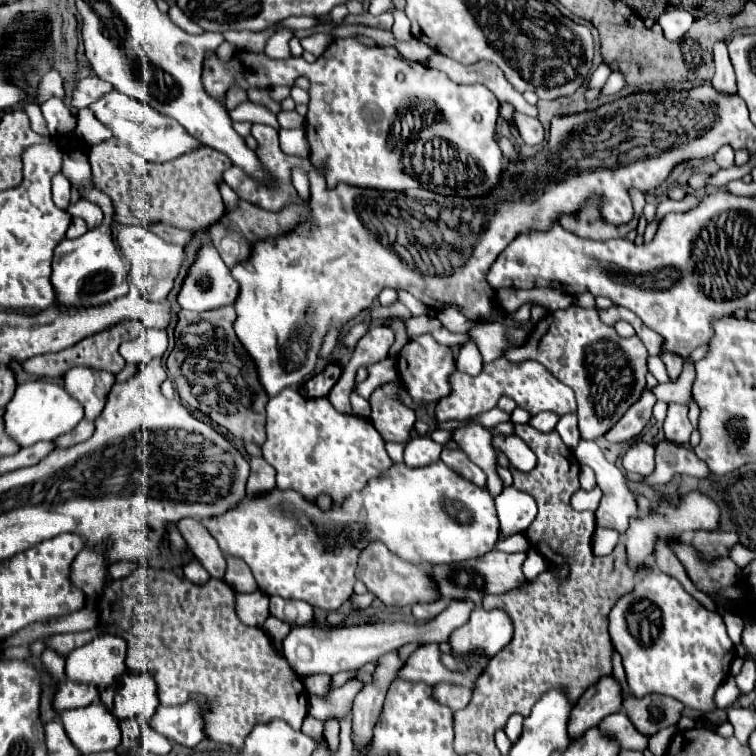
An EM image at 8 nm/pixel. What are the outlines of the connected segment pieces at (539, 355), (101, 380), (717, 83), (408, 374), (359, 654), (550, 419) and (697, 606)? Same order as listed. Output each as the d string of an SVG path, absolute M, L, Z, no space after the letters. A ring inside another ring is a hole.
M573 305L563 311L547 313L537 321L537 329L533 327L521 347L513 347L505 353L505 359L535 359L559 381L565 381L575 391L581 437L589 441L607 433L645 391L647 349L641 339L637 335L629 339L619 337L613 327L603 325L595 309Z
M73 367L63 377L65 389L85 407L85 419L97 419L103 411L107 393L115 383L115 375L91 367Z
M725 41L715 43L713 55L715 55L715 75L711 79L713 87L721 93L737 93L735 71L729 61L729 55L727 55L727 43Z
M421 335L411 339L401 349L397 357L397 371L399 371L399 381L405 387L405 391L411 395L411 399L421 405L431 405L451 393L449 377L451 373L457 371L457 367L455 367L453 351L449 347L439 345L431 335Z
M449 601L451 605L447 611L439 613L433 621L423 623L423 625L409 625L409 623L375 623L375 625L341 625L341 627L317 627L317 625L303 625L303 627L291 627L289 635L283 639L283 651L289 657L291 669L295 669L297 675L315 675L315 673L327 673L335 675L339 671L353 671L361 669L365 663L379 659L381 655L399 649L407 643L421 641L421 643L447 643L451 633L459 629L471 609L471 601ZM321 629L321 633L319 633Z
M545 411L545 413L533 415L531 425L533 425L535 429L539 429L539 431L545 433L545 431L553 431L555 425L557 425L557 421L559 421L559 415L557 415L557 413L553 413L553 411Z
M657 567L649 571L635 589L611 609L609 633L623 659L627 685L635 697L661 693L703 713L717 709L713 697L729 675L735 645L725 631L721 615L705 609L675 577Z

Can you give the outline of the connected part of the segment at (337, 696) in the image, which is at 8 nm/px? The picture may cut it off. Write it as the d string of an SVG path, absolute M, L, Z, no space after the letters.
M349 679L343 687L333 689L329 695L321 697L321 695L309 695L309 715L319 719L323 725L329 719L337 719L341 721L345 715L351 713L351 705L355 695L359 693L363 685L355 679Z

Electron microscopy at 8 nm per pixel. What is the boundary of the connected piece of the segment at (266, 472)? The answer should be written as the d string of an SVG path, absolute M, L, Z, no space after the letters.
M251 457L251 475L247 481L249 495L269 491L275 487L275 469L263 457Z

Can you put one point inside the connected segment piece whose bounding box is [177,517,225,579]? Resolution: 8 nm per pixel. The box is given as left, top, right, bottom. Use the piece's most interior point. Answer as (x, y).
(202, 544)

